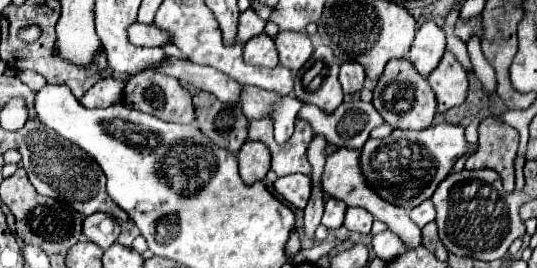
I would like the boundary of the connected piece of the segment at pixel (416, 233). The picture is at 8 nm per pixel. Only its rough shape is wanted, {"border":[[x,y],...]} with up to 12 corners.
{"border":[[340,146],[326,160],[322,188],[360,206],[402,238],[422,244],[406,210],[382,200],[366,182],[360,152]]}

